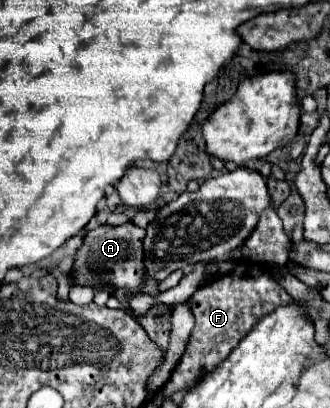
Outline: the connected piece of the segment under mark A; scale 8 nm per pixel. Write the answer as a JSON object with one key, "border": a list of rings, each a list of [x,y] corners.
{"border":[[[124,223],[118,227],[112,225],[102,225],[98,229],[92,229],[86,233],[82,247],[76,253],[74,261],[74,283],[76,285],[110,285],[114,289],[126,289],[128,293],[134,293],[142,287],[146,275],[144,275],[144,249],[142,249],[142,239],[146,231],[136,227],[134,223]]]}

